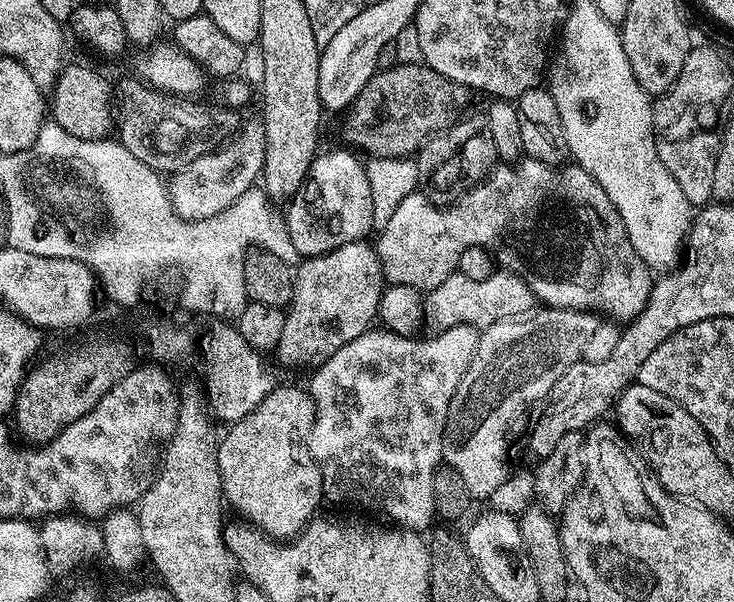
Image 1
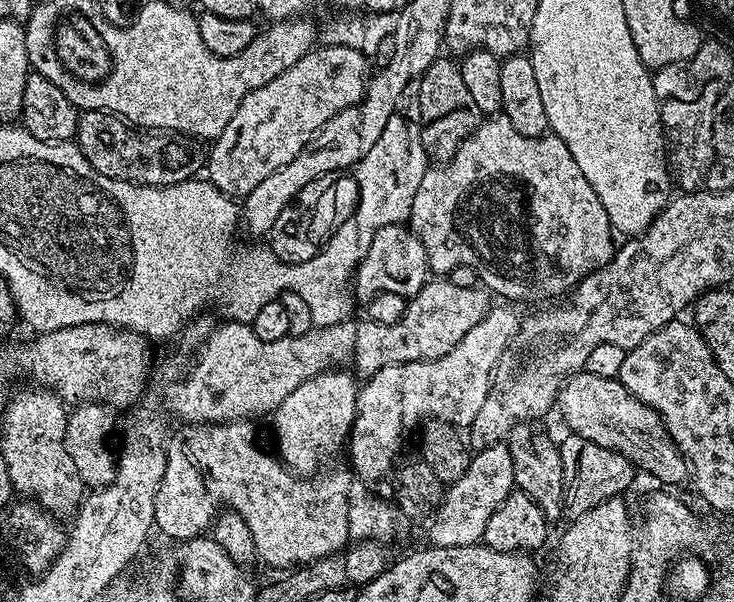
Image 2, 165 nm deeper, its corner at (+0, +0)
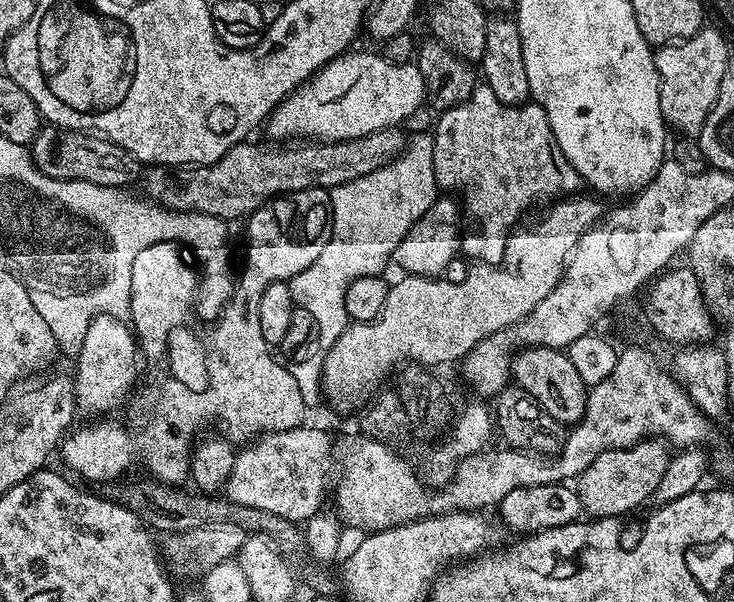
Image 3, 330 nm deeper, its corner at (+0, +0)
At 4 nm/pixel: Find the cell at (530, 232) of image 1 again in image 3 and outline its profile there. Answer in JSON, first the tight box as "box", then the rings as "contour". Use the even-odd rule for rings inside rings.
{"box":[432,86,582,264],"contour":[[[477,86],[462,102],[453,108],[443,109],[434,124],[432,137],[432,161],[437,189],[472,188],[468,192],[468,212],[466,220],[472,223],[472,232],[465,231],[460,238],[460,252],[469,261],[482,264],[500,264],[510,244],[514,229],[521,223],[520,215],[531,204],[543,205],[557,198],[568,198],[579,193],[582,181],[574,166],[562,154],[554,130],[546,118],[546,110],[534,102],[527,104],[503,104],[498,102],[494,90],[487,86]]]}

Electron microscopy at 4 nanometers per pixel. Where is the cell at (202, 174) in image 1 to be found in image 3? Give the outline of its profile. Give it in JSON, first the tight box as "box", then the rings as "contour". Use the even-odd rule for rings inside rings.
{"box":[266,50,426,142],"contour":[[[357,50],[349,51],[343,56],[338,56],[336,59],[331,60],[325,68],[320,69],[316,72],[309,80],[304,81],[295,92],[286,96],[284,100],[273,110],[271,116],[266,121],[266,129],[273,136],[273,141],[276,142],[331,142],[334,140],[353,140],[354,138],[362,138],[366,134],[374,134],[380,132],[384,128],[395,128],[403,125],[405,121],[414,115],[416,112],[421,111],[422,105],[426,100],[426,85],[419,68],[416,67],[415,63],[409,62],[406,64],[391,64],[389,60],[384,59],[383,55],[376,54],[374,56],[370,52],[356,52]]]}

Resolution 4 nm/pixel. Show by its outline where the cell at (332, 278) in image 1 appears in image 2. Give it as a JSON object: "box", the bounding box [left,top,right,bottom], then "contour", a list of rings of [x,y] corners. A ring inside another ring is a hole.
{"box":[354,224,429,302],"contour":[[[391,224],[382,226],[382,230],[374,234],[374,242],[366,258],[362,258],[362,262],[356,267],[354,292],[359,299],[361,296],[361,301],[364,302],[374,299],[383,292],[402,294],[405,298],[411,298],[414,294],[418,294],[418,290],[422,290],[422,286],[427,284],[429,279],[426,246],[422,246],[422,242],[411,227],[404,224]]]}

